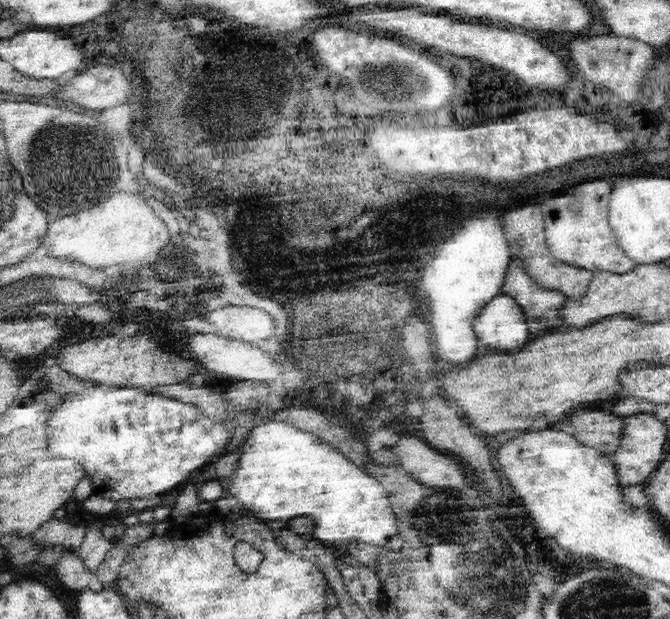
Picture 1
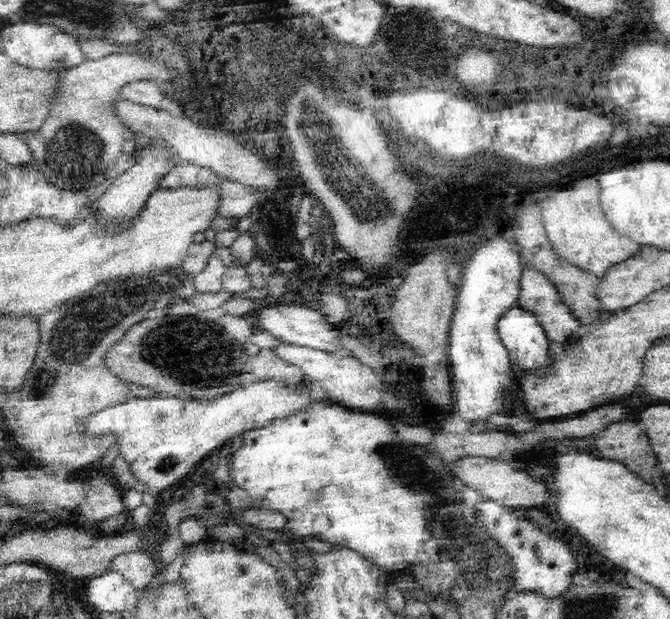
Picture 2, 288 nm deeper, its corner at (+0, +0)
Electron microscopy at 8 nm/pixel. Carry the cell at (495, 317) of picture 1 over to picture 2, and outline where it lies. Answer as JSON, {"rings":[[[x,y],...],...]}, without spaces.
{"rings":[[[520,306],[508,308],[496,322],[496,334],[508,350],[510,364],[526,372],[540,372],[550,364],[550,342],[532,312]]]}

